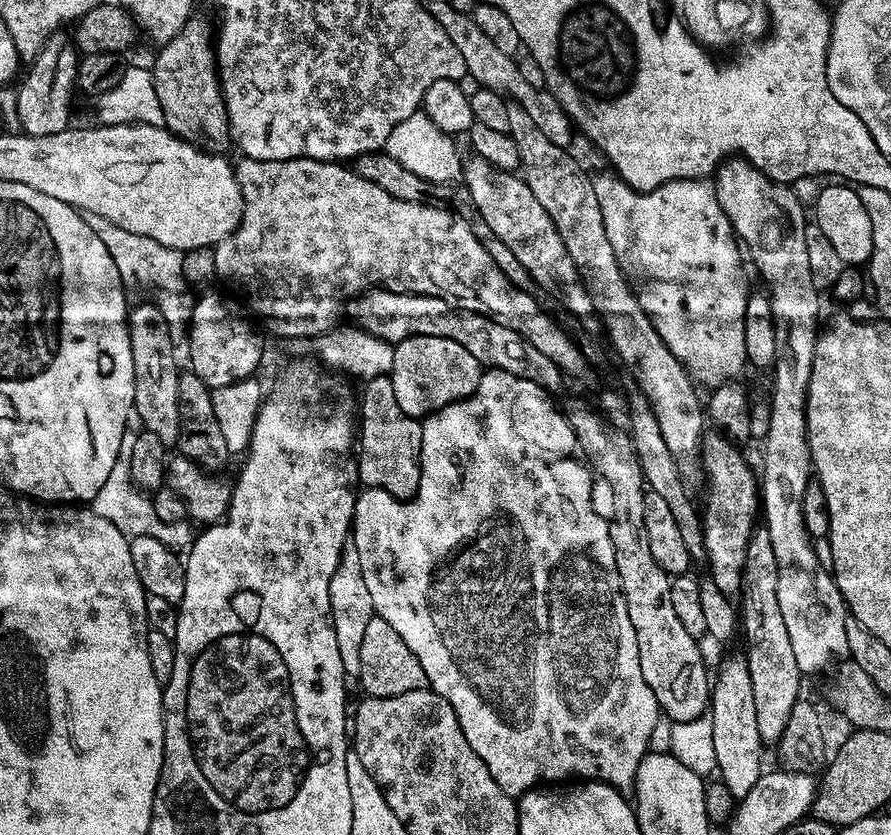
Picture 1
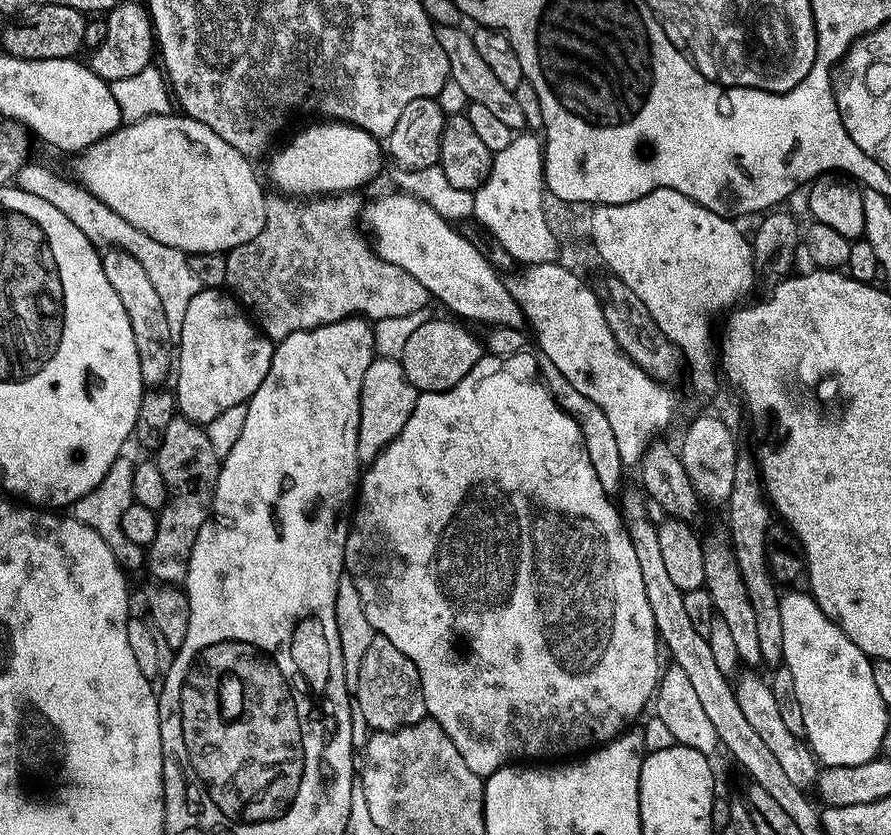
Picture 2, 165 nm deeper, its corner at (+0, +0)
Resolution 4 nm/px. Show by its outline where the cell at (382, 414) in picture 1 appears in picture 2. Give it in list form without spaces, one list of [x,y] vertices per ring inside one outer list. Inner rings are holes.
[[[373,358],[360,387],[358,454],[361,465],[371,464],[379,452],[388,448],[398,434],[402,434],[402,426],[406,426],[417,403],[418,391],[404,376],[400,361]]]

